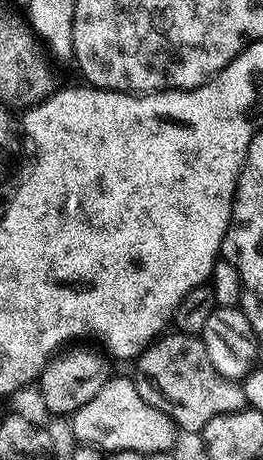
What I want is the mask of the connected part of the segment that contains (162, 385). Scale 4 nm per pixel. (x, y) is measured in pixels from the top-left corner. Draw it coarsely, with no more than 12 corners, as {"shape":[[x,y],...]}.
{"shape":[[166,332],[132,381],[184,433],[246,408],[202,338]]}

